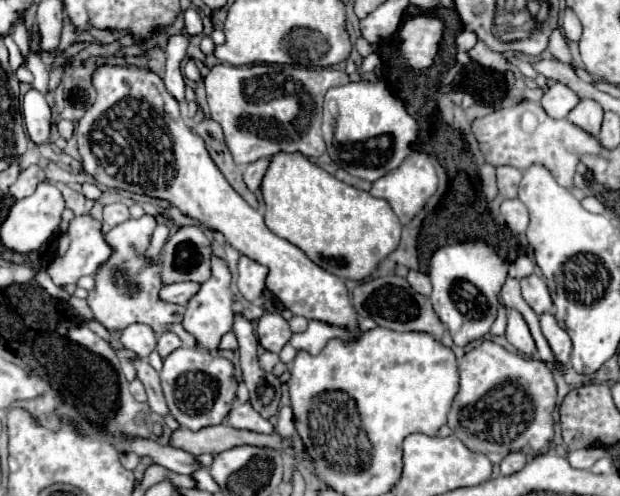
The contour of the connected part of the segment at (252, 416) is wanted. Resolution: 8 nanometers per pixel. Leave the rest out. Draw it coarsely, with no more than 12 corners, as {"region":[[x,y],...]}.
{"region":[[251,403],[235,405],[225,419],[235,429],[271,433],[273,425]]}

